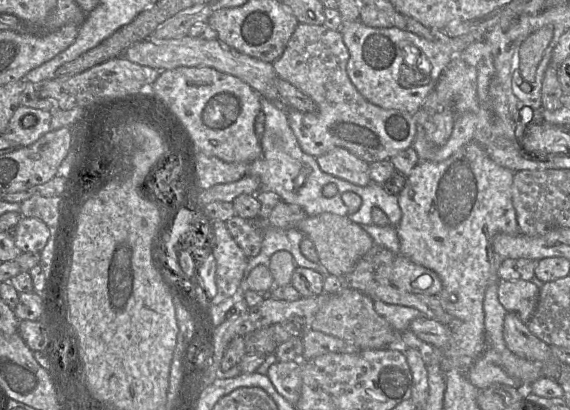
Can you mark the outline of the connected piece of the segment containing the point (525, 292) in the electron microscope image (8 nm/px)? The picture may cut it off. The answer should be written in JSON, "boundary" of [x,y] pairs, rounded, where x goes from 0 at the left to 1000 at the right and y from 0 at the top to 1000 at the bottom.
{"boundary":[[[874,685],[874,729],[891,763],[905,766],[921,790],[932,778],[947,702],[933,685]]]}

